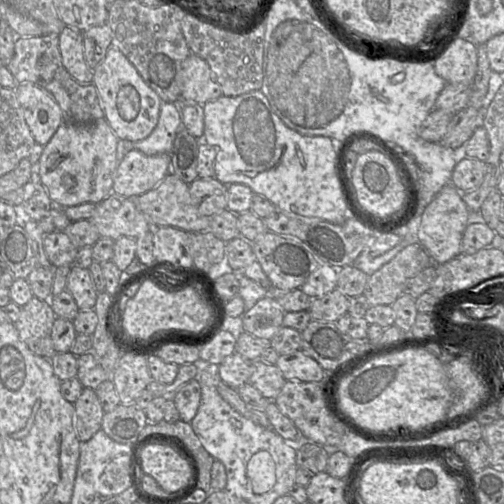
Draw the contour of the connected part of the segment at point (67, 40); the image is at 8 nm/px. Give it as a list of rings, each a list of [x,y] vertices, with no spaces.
[[[66,26],[58,35],[62,63],[69,74],[81,84],[93,81],[93,70],[85,61],[83,32]]]

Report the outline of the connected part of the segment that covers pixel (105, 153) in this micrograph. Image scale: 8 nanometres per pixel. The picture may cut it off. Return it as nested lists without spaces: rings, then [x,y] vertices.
[[[105,118],[91,124],[64,121],[51,140],[43,146],[36,165],[41,184],[55,206],[67,208],[84,203],[98,204],[112,193],[118,166],[118,137]]]

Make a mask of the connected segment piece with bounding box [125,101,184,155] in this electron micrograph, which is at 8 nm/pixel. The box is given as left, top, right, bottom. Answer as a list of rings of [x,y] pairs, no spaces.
[[[163,102],[159,121],[153,132],[145,139],[130,144],[126,141],[127,151],[136,149],[146,155],[170,154],[172,144],[182,125],[180,107],[178,103]]]

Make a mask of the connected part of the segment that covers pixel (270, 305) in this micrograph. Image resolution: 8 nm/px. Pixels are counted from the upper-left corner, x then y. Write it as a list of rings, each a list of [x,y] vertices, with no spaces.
[[[267,295],[241,316],[242,331],[264,341],[270,341],[283,327],[284,314],[285,311],[275,297]]]

